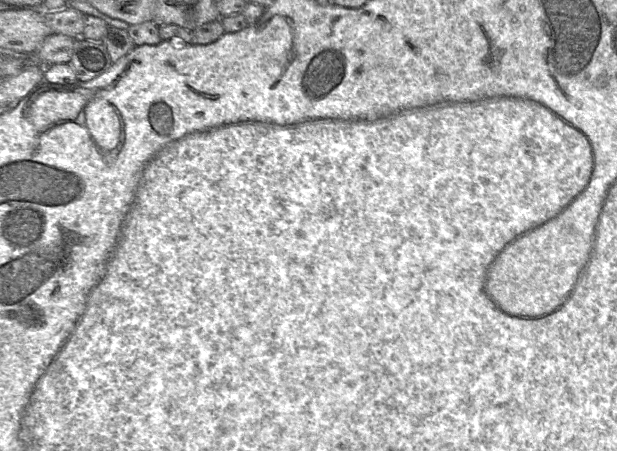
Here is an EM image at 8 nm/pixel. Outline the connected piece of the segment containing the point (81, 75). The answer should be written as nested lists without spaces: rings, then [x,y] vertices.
[[[77,39],[68,64],[75,71],[78,81],[89,81],[105,73],[113,62],[101,40]]]

